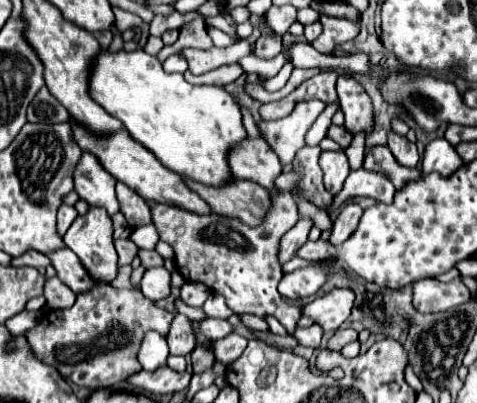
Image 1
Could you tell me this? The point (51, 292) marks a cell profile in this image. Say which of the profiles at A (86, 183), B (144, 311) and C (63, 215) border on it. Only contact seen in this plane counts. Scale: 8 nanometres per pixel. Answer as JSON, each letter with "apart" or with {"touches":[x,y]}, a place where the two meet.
{"A":"apart","B":{"touches":[64,308]},"C":"apart"}

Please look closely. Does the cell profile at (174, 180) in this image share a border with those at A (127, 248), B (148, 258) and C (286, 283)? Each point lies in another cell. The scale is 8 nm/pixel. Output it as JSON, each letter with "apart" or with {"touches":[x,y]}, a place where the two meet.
{"A":"apart","B":"apart","C":"apart"}

